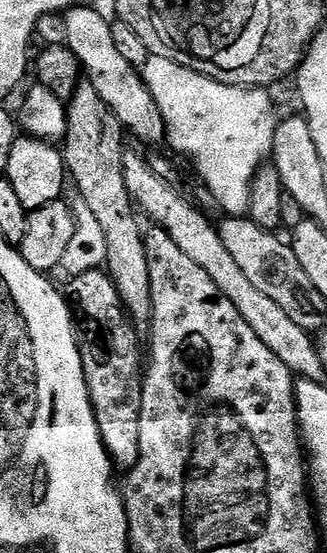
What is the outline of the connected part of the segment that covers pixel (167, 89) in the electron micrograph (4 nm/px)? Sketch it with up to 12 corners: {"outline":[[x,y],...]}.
{"outline":[[150,56],[167,145],[196,204],[248,214],[279,120],[261,87]]}

